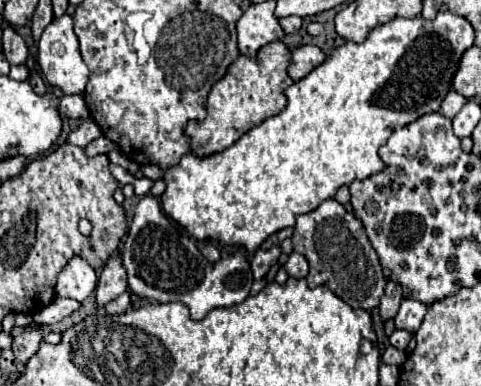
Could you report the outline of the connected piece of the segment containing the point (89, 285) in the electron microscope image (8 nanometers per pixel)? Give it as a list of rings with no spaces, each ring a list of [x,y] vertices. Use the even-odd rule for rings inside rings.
[[[73,256],[67,262],[67,266],[59,272],[55,294],[83,302],[95,290],[95,286],[97,286],[97,274],[93,266],[85,258]]]

